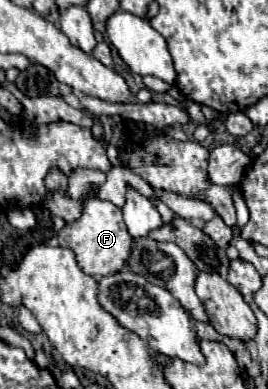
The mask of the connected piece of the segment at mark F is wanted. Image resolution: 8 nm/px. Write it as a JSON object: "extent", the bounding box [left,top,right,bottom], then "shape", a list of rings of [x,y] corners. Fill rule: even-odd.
{"extent":[57,194,133,278],"shape":[[[93,194],[87,196],[83,216],[79,220],[67,224],[59,232],[57,238],[59,238],[59,244],[63,248],[69,248],[75,252],[81,270],[85,274],[91,274],[97,278],[111,276],[111,274],[119,272],[125,266],[129,252],[131,252],[131,244],[133,244],[133,238],[127,232],[127,226],[125,226],[123,216],[121,216],[121,208],[111,204],[111,202],[97,200]]]}

